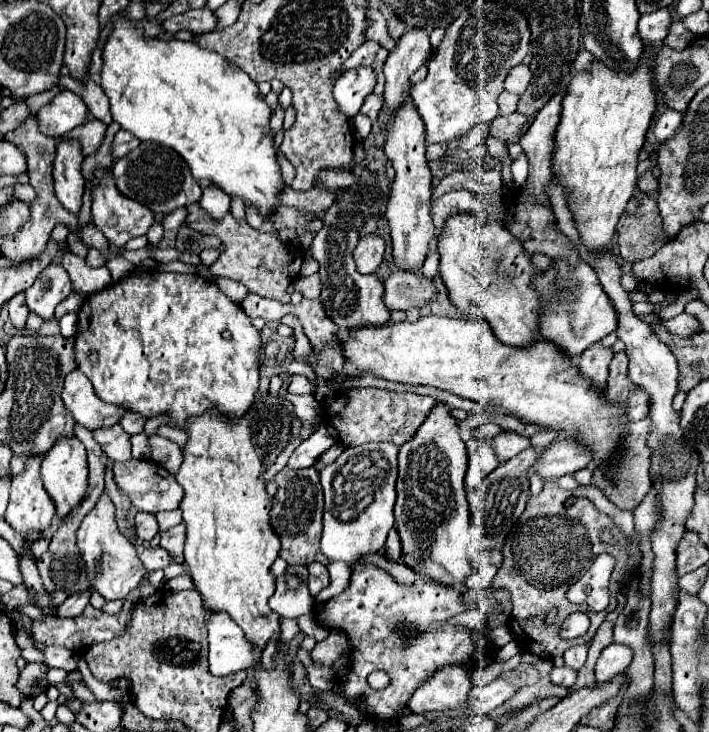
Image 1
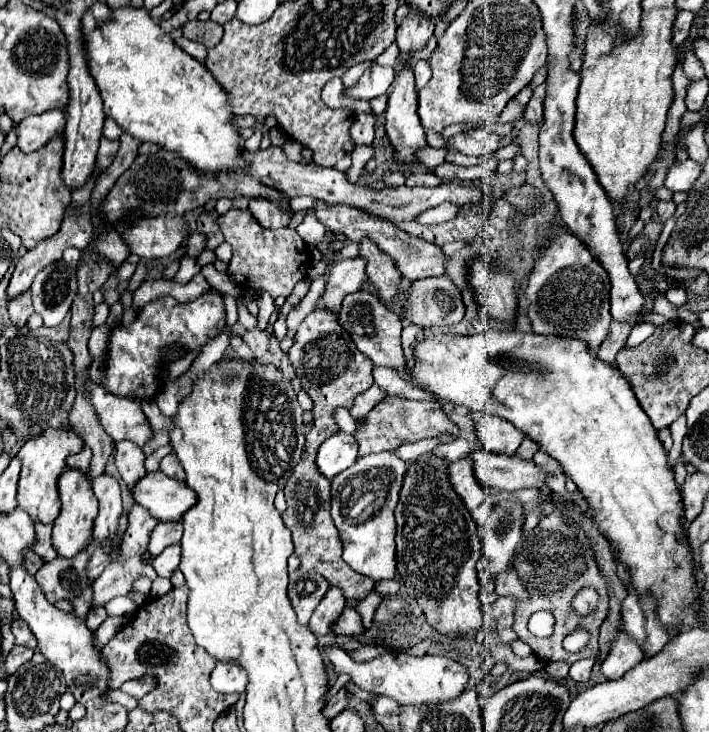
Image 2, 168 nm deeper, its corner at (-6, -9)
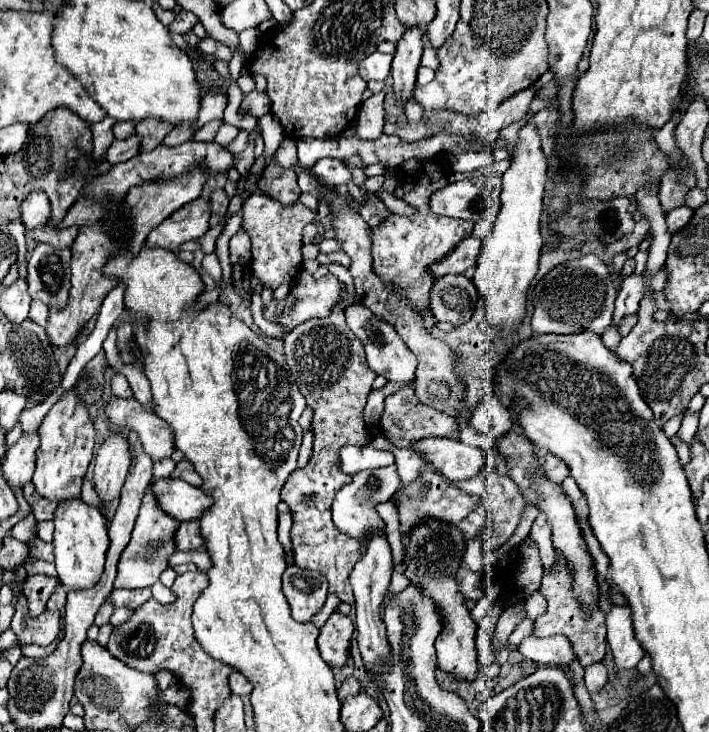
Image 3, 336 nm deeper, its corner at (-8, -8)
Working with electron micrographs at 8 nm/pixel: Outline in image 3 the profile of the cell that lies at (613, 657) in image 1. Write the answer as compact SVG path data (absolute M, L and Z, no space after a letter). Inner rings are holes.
M614 605L610 613L606 613L606 627L608 627L608 645L612 649L616 667L634 669L638 661L644 657L644 649L634 633L630 607Z

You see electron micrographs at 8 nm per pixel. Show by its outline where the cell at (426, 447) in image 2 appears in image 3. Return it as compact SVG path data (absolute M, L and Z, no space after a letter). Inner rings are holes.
M344 445L338 453L340 469L342 473L358 473L362 469L378 469L394 463L392 451L376 451L370 445L358 447L358 445Z

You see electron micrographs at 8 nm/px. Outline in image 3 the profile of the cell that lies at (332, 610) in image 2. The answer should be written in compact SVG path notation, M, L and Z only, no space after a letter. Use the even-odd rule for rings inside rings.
M334 611L328 617L328 621L324 623L324 627L320 629L320 635L318 635L320 655L326 663L338 665L338 667L342 667L346 663L346 653L350 647L352 631L354 631L354 625L348 615Z

